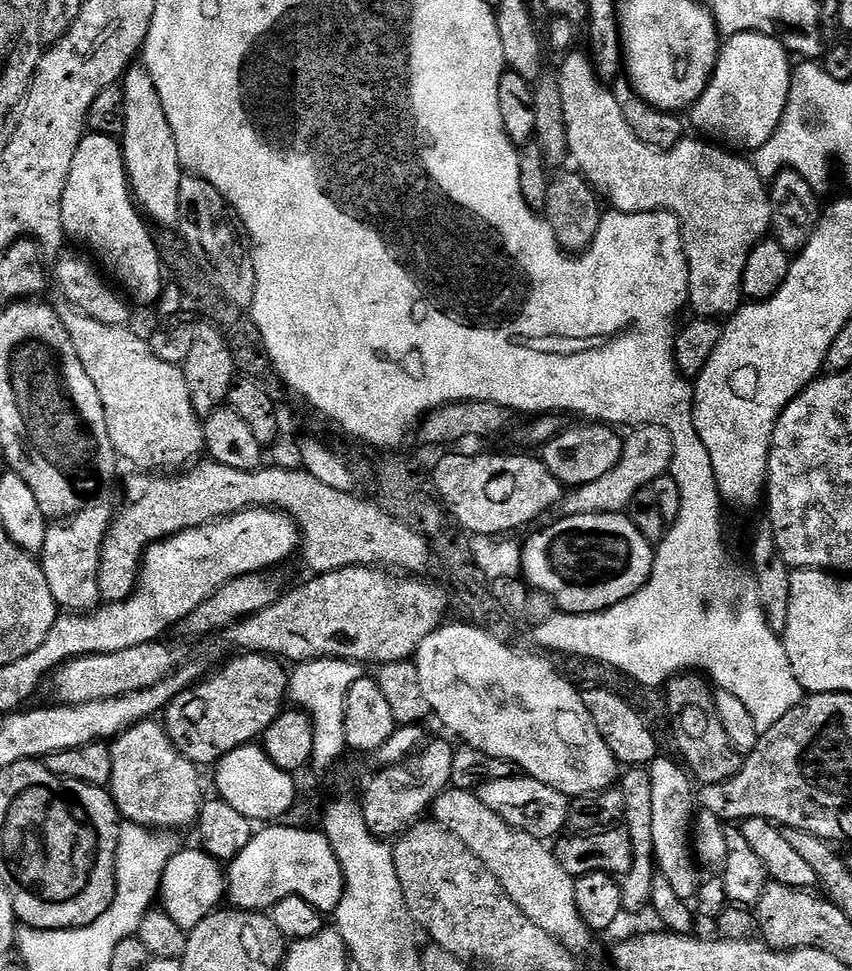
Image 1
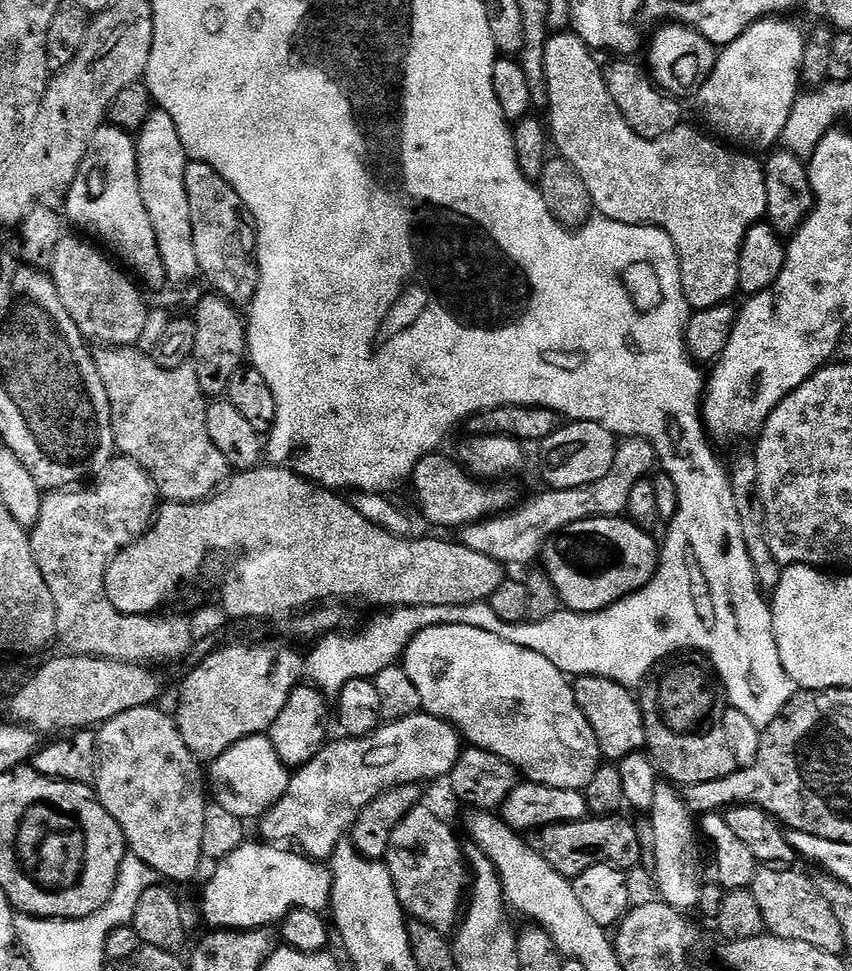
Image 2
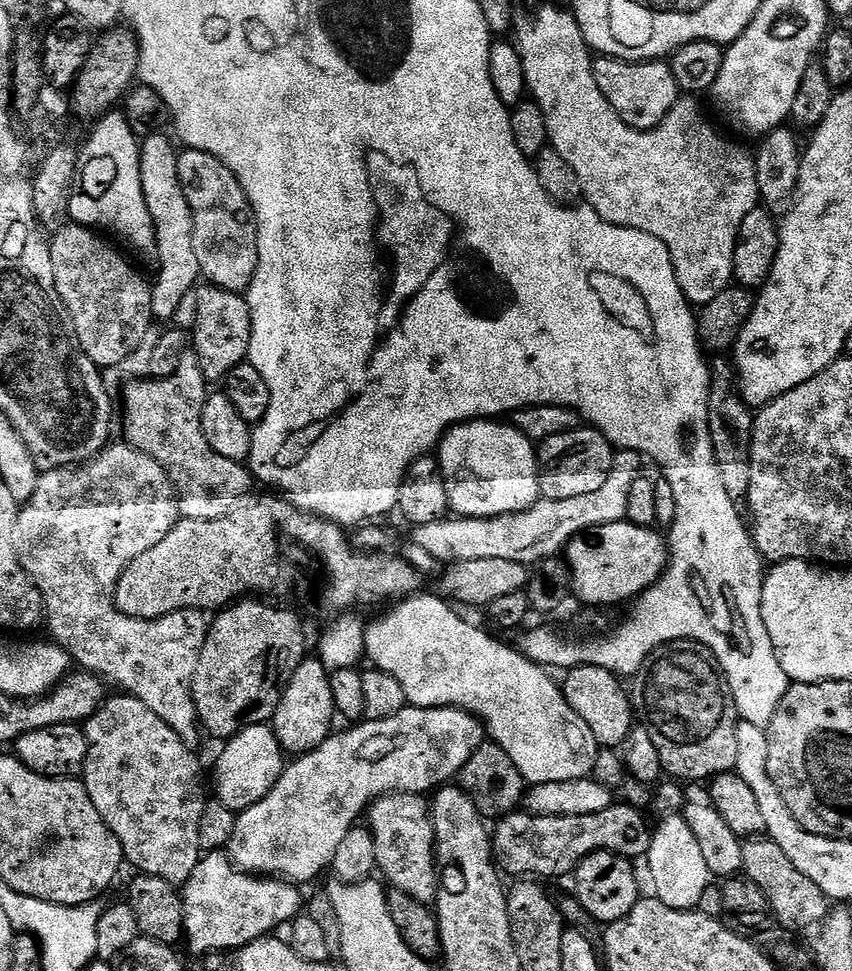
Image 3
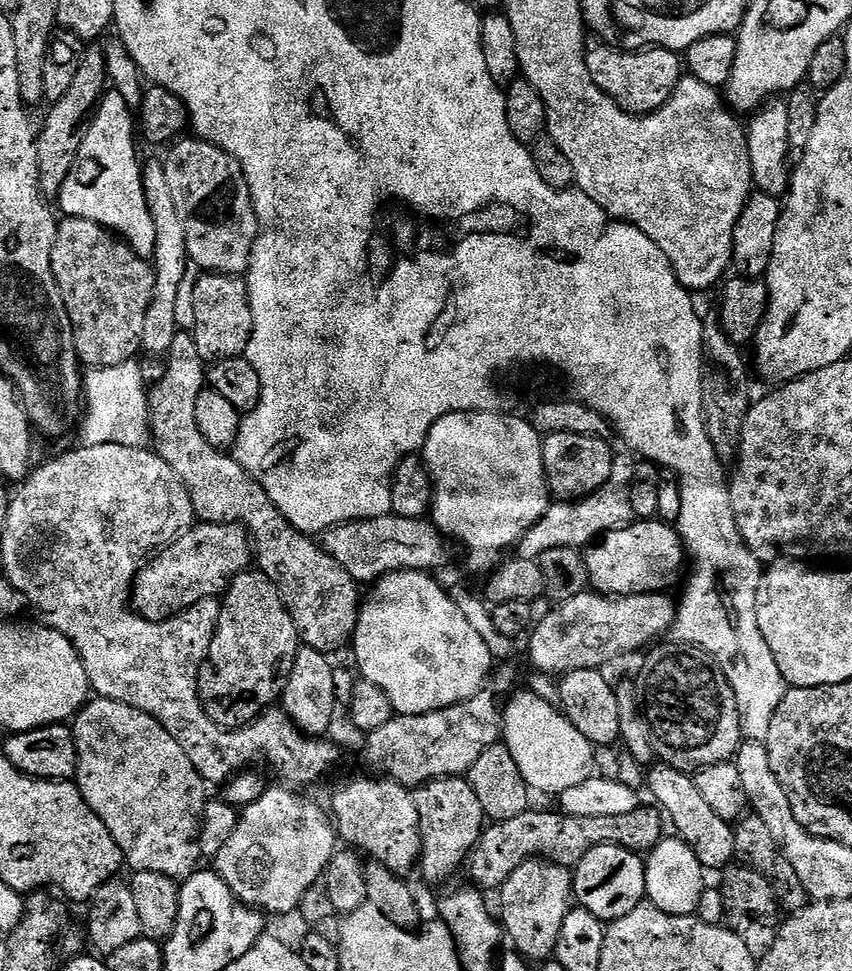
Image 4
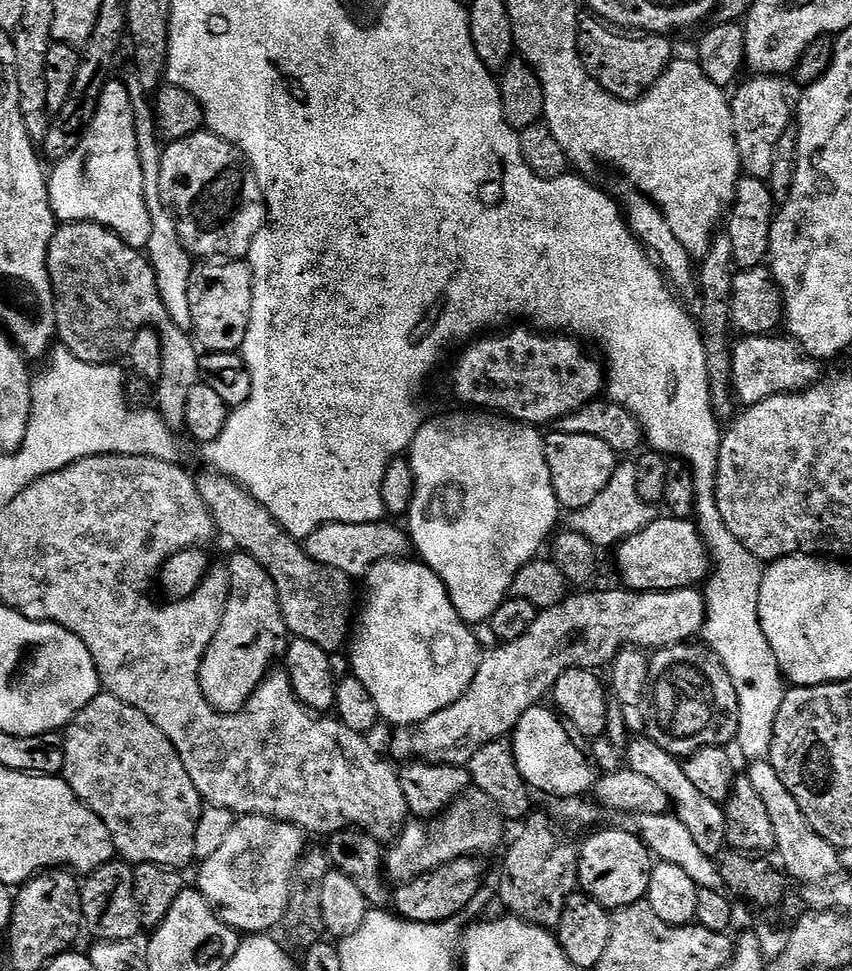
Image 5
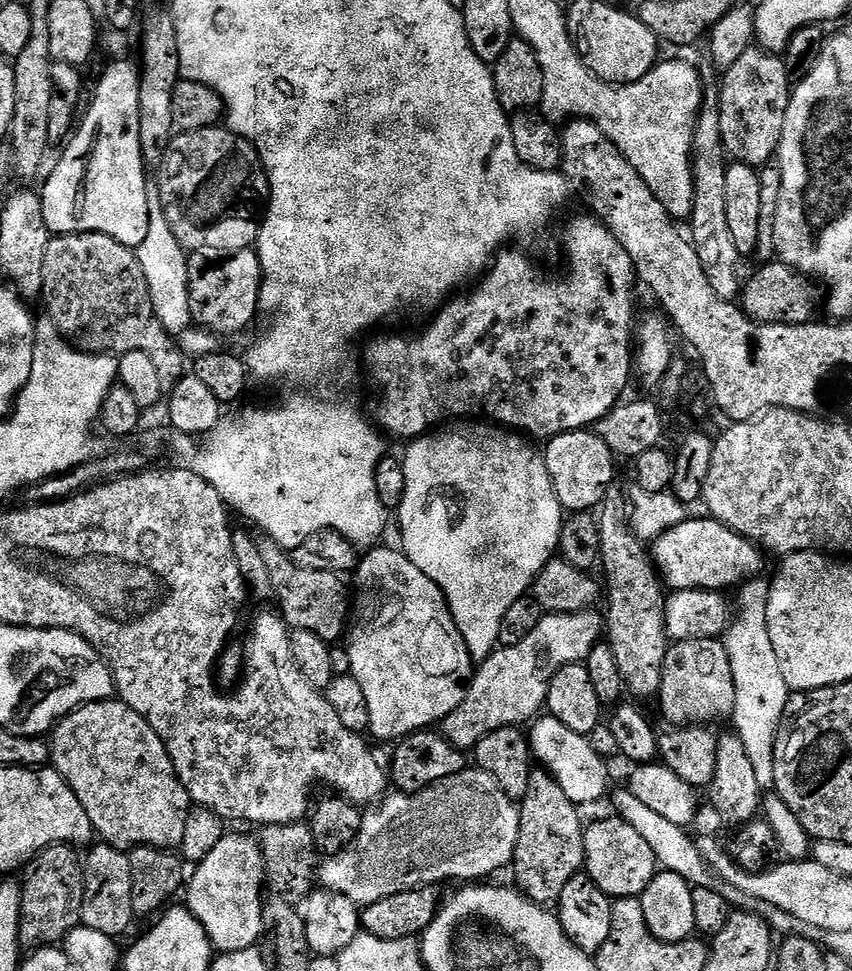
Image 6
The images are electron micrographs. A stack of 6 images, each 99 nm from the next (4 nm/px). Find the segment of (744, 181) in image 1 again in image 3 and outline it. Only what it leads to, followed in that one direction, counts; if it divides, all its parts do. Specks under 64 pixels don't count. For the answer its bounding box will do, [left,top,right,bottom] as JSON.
[514,4,761,306]

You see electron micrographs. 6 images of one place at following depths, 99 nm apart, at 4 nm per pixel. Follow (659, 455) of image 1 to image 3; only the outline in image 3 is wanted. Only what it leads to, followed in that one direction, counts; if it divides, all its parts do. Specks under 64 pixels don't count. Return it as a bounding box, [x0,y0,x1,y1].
[414,452,642,566]

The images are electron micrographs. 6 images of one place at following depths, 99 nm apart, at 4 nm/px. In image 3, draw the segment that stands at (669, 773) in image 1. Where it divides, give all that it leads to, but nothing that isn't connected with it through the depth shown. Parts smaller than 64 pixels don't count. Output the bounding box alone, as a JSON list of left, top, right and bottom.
[646,814,713,912]

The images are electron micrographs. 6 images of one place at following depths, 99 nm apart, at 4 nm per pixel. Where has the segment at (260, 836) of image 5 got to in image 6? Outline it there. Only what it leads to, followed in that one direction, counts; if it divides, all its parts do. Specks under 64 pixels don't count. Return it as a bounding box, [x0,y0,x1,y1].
[186,834,266,954]

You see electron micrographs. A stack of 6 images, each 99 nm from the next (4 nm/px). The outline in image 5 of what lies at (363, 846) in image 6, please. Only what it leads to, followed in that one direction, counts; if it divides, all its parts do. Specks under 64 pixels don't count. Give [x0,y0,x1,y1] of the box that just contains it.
[384,790,506,882]

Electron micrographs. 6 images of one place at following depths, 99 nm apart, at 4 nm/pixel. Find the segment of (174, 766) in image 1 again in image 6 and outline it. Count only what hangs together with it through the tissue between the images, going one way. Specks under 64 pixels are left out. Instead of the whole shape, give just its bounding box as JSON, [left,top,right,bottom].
[50,698,194,853]

